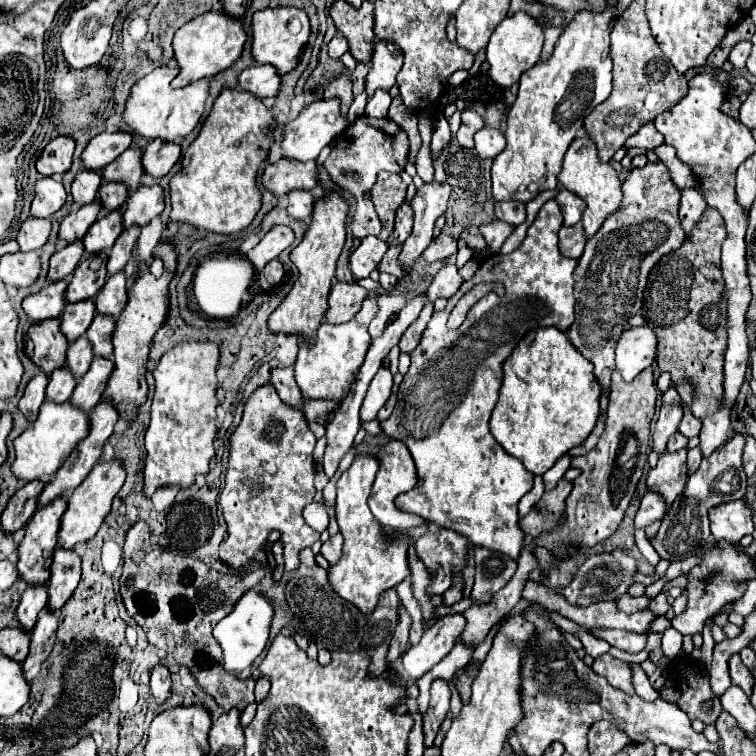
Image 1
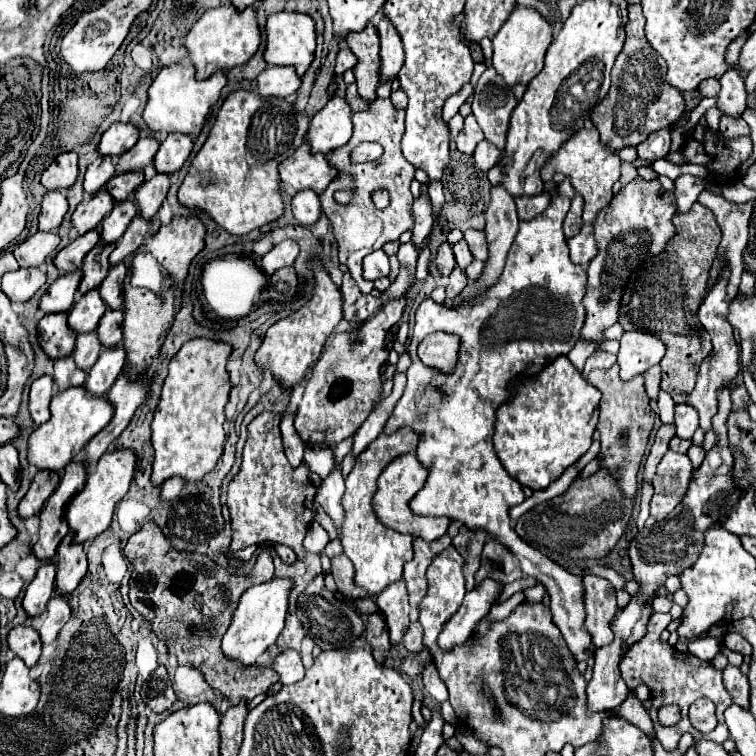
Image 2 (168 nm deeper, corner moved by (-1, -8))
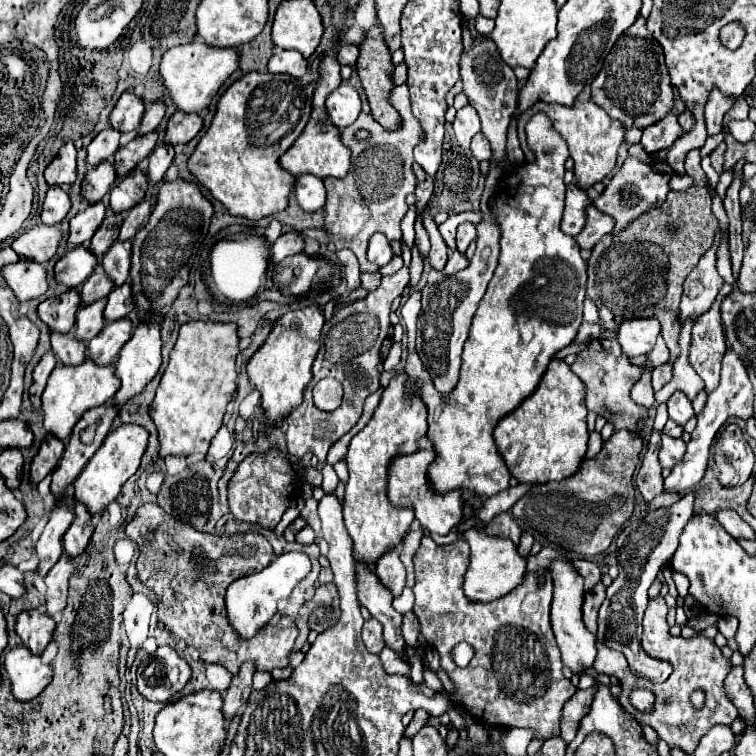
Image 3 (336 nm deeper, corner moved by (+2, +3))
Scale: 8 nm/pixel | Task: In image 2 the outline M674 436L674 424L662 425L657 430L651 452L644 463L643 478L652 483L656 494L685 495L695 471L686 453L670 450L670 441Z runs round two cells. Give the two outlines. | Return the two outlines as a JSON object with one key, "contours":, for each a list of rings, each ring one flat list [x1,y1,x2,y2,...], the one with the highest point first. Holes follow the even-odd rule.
{"contours":[[[674,424,662,425,656,433,653,446,644,463,643,478,645,481,653,483,654,476,657,471,658,464,661,463,663,455,670,449,670,441,676,436]],[[672,452,663,455,653,479,652,486,656,494,683,496,688,491,694,474,694,466,687,454]]]}

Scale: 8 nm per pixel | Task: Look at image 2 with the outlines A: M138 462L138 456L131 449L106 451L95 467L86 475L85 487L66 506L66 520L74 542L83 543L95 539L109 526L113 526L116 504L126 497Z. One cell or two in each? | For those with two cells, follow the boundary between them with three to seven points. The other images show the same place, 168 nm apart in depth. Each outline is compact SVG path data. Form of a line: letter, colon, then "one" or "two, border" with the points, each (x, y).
A: one

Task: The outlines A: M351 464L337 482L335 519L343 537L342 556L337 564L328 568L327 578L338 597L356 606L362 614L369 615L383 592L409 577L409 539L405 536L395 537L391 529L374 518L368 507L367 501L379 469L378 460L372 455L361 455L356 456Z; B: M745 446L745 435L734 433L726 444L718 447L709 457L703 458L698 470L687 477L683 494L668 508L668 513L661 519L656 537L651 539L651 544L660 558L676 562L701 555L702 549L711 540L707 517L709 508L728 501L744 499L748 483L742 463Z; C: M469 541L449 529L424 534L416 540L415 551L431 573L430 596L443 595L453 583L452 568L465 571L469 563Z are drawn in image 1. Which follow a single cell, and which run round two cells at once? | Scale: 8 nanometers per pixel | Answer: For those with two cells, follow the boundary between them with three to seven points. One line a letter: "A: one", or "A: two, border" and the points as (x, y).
A: one
B: one
C: one

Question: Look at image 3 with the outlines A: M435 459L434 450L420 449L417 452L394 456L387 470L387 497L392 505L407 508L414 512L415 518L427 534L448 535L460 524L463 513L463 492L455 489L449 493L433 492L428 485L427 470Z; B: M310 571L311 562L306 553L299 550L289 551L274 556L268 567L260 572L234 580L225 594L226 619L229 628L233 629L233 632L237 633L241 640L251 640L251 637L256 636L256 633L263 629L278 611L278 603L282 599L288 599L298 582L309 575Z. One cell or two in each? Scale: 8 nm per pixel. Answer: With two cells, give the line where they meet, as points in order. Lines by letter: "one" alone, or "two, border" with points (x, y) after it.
A: one
B: one

